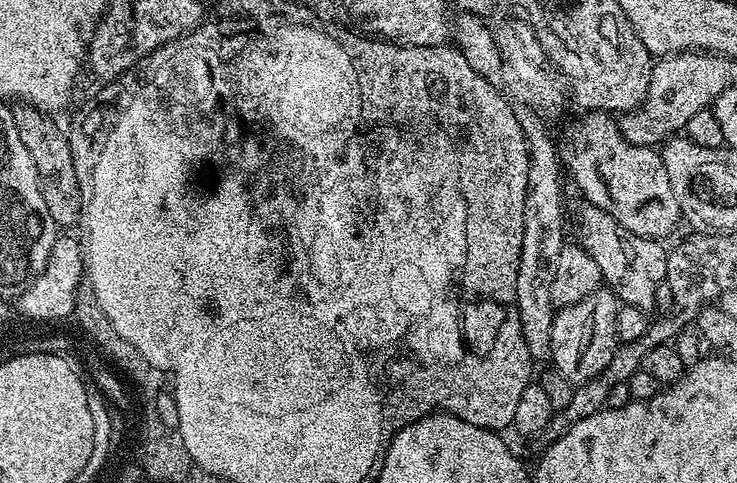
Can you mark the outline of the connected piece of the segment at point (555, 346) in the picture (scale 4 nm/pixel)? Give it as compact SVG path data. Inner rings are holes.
M601 286L586 298L557 311L552 327L550 360L574 386L585 384L590 378L602 374L602 370L610 364L610 358L614 358L618 347L616 327L620 306L620 299L612 289Z

